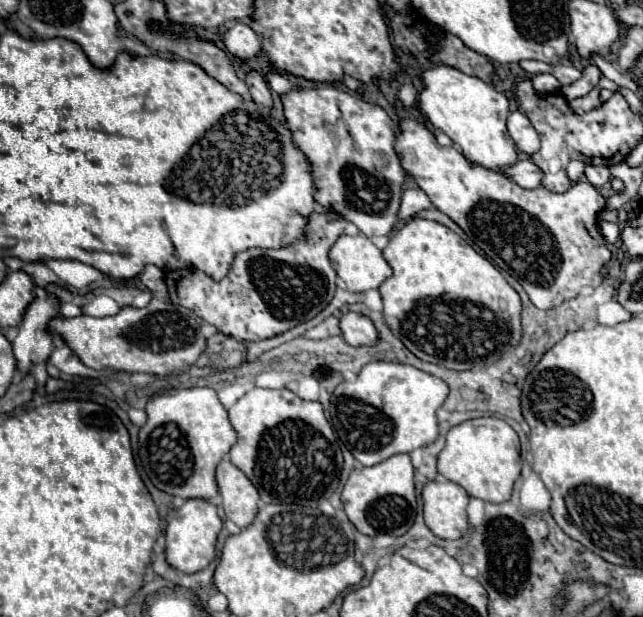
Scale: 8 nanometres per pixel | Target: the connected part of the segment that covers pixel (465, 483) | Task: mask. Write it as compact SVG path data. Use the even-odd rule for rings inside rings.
M501 418L467 420L447 432L447 444L437 460L443 478L463 486L469 496L487 502L505 502L511 498L513 484L521 476L519 438L515 430Z

